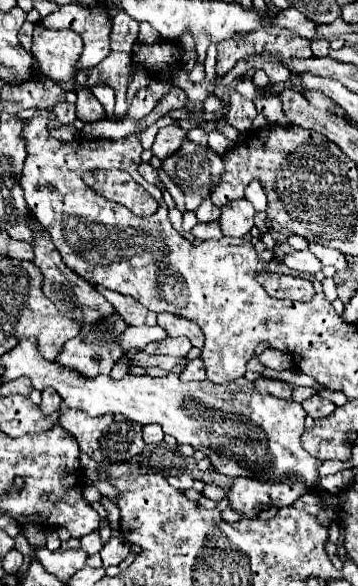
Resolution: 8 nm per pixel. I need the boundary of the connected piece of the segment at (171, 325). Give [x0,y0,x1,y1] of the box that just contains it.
[157,312,203,348]

